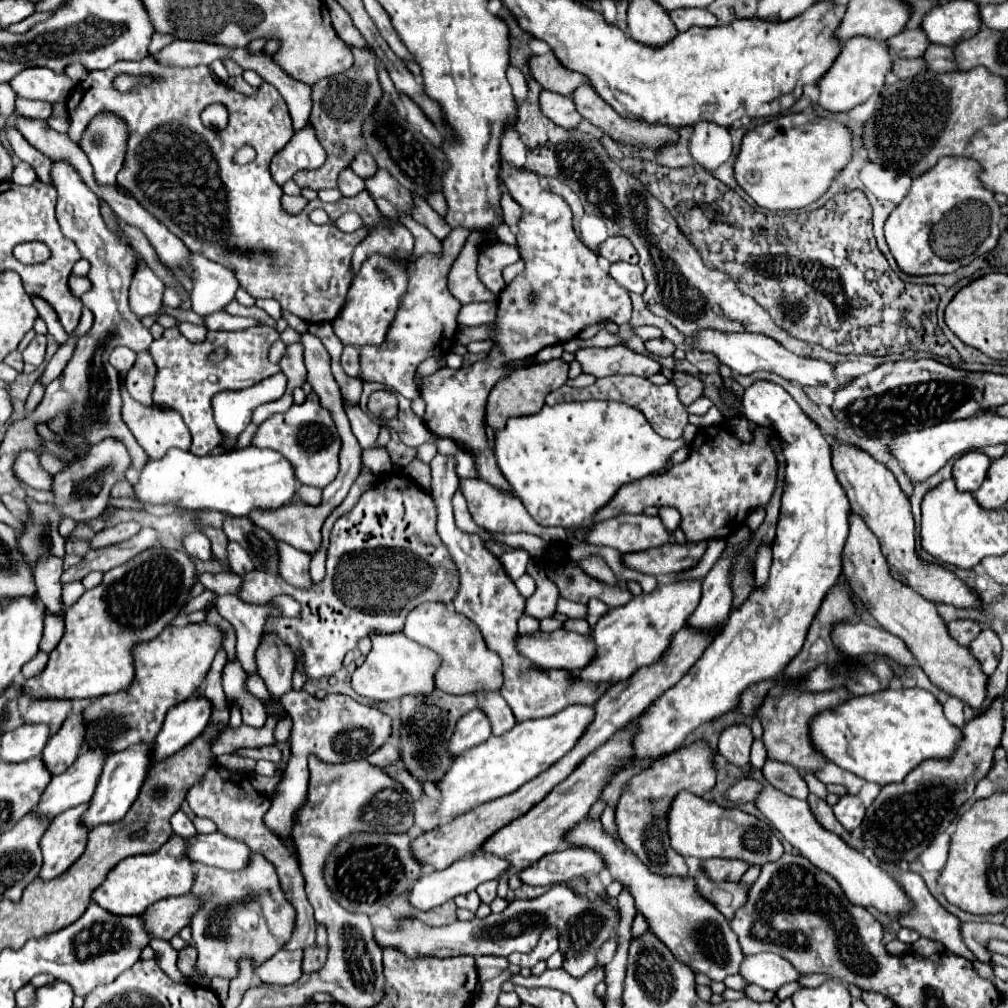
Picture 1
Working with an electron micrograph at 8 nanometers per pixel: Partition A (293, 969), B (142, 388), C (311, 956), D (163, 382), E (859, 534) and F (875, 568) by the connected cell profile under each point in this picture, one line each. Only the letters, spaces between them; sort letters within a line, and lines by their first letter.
A
B
C
D
E F

